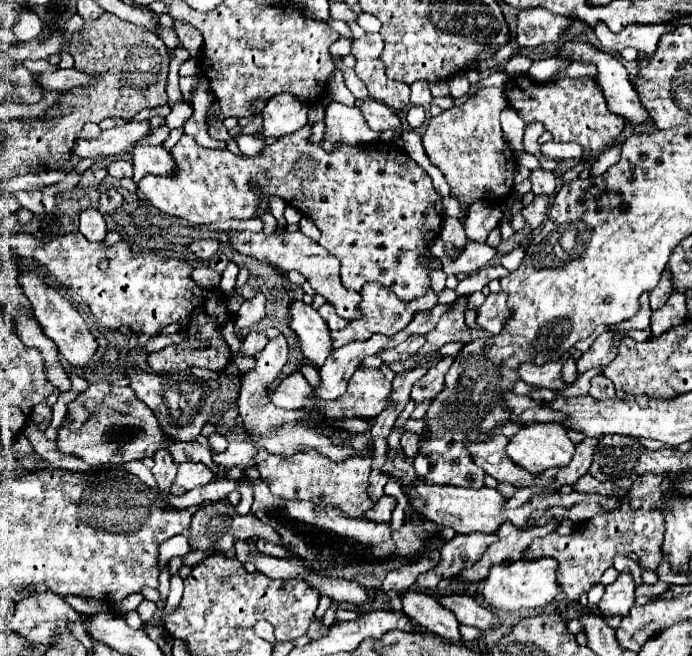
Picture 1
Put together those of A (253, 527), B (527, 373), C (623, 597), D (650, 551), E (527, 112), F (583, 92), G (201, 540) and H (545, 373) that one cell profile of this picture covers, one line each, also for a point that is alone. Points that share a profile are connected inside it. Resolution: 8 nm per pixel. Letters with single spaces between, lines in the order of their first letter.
A G
B H
C
D
E F

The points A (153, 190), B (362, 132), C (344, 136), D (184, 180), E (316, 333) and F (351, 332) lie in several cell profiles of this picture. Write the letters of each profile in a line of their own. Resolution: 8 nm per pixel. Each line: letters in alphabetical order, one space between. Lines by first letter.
A D
B C
E
F

